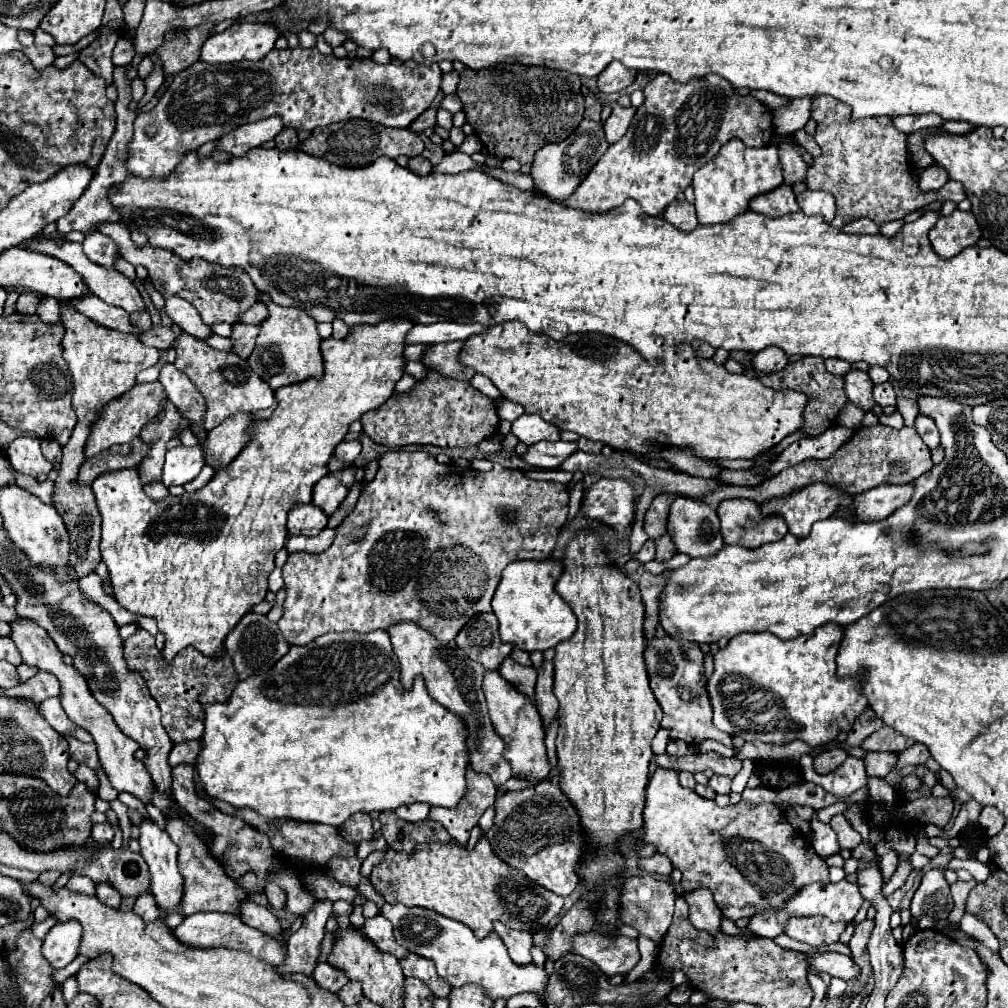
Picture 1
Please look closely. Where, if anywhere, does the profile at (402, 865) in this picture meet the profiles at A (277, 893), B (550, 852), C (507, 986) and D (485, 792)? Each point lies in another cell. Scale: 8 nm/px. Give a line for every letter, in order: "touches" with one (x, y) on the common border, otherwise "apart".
A: apart
B: touches (519, 870)
C: touches (443, 915)
D: touches (458, 843)

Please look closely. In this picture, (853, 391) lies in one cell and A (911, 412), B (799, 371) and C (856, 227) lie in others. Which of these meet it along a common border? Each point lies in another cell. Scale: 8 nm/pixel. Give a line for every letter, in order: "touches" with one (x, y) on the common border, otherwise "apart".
A: apart
B: touches (844, 389)
C: apart

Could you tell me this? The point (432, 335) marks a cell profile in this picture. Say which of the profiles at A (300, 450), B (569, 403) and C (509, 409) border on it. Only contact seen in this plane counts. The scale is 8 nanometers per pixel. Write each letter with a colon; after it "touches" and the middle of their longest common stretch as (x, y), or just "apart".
A: touches (407, 334)
B: touches (475, 333)
C: apart

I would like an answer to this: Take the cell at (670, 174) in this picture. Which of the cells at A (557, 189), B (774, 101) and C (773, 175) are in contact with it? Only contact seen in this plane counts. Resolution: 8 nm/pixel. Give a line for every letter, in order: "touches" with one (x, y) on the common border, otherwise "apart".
A: touches (587, 174)
B: touches (760, 101)
C: touches (721, 148)

